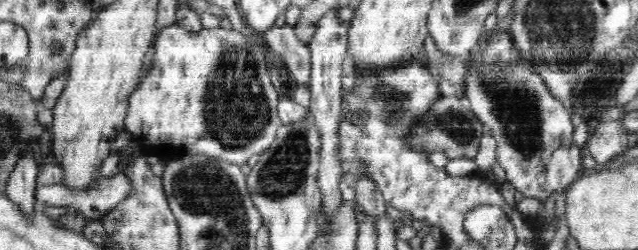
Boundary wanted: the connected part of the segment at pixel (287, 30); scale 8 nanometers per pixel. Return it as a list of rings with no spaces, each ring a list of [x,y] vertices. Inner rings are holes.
[[[288,24],[273,26],[264,35],[262,43],[271,54],[281,55],[294,85],[305,84],[308,87],[311,71],[310,49],[308,44],[295,36],[293,28],[294,26]]]

